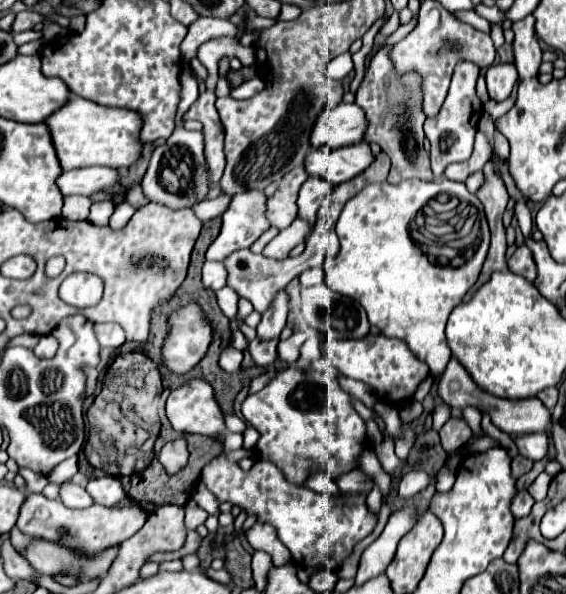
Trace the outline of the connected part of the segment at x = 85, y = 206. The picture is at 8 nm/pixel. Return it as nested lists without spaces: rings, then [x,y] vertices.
[[[68,196],[64,202],[64,210],[62,216],[68,220],[86,220],[88,218],[88,210],[90,210],[92,200],[84,198],[84,196]]]

